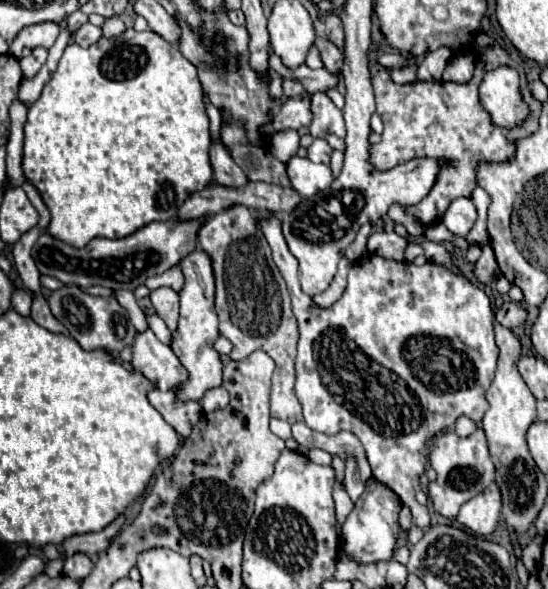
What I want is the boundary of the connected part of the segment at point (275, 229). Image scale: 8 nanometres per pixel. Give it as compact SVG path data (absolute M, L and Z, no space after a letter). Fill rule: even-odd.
M255 210L255 220L259 222L259 228L261 232L265 234L271 250L273 250L273 260L281 272L281 276L285 278L287 282L287 288L289 288L289 294L291 294L291 302L293 302L293 314L299 322L299 344L297 344L297 360L295 360L295 372L297 372L297 378L295 378L295 394L303 406L303 416L305 416L305 424L315 430L315 432L323 432L323 434L335 434L335 432L341 432L341 430L349 430L353 432L363 448L365 448L365 454L367 454L367 460L371 464L371 470L373 470L373 476L389 486L399 498L403 504L407 504L413 512L413 524L421 530L427 530L429 528L429 512L425 506L419 506L417 500L415 500L415 488L419 486L419 478L421 474L425 472L425 442L429 440L429 422L427 422L427 414L429 410L443 410L443 418L447 418L447 424L455 424L455 420L465 414L469 416L473 422L479 422L487 410L487 400L485 400L485 392L487 388L491 386L491 380L495 376L495 368L497 368L497 358L499 358L499 348L495 344L495 336L493 336L493 310L491 310L491 300L489 296L479 288L475 286L473 282L469 282L467 278L463 276L455 276L453 272L449 272L445 266L437 266L433 262L427 262L423 266L415 266L415 264L405 264L405 262L395 262L395 260L387 260L387 258L381 258L377 254L369 254L369 256L363 256L359 258L351 270L349 270L349 284L343 292L343 296L331 306L331 308L319 308L311 296L303 294L301 288L299 288L299 280L297 280L297 262L295 262L295 256L289 252L287 248L287 242L281 234L281 222L277 220L275 214L271 214L271 210Z

